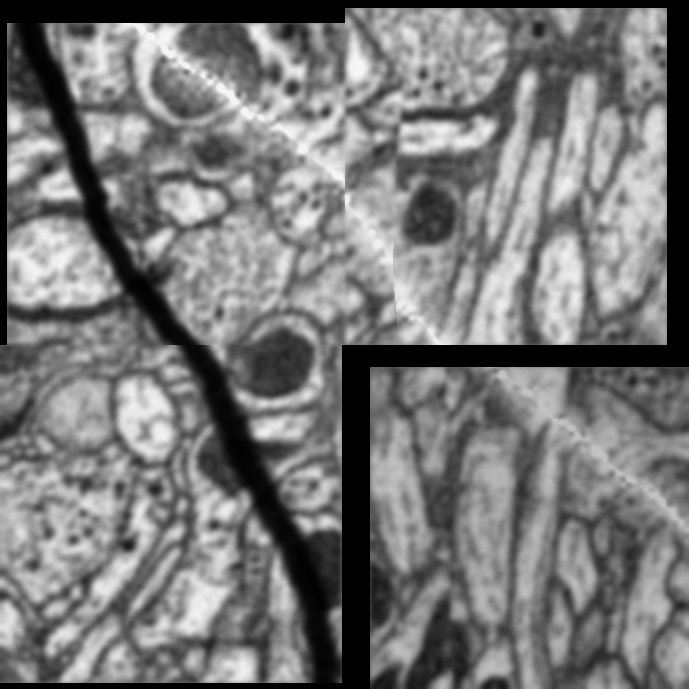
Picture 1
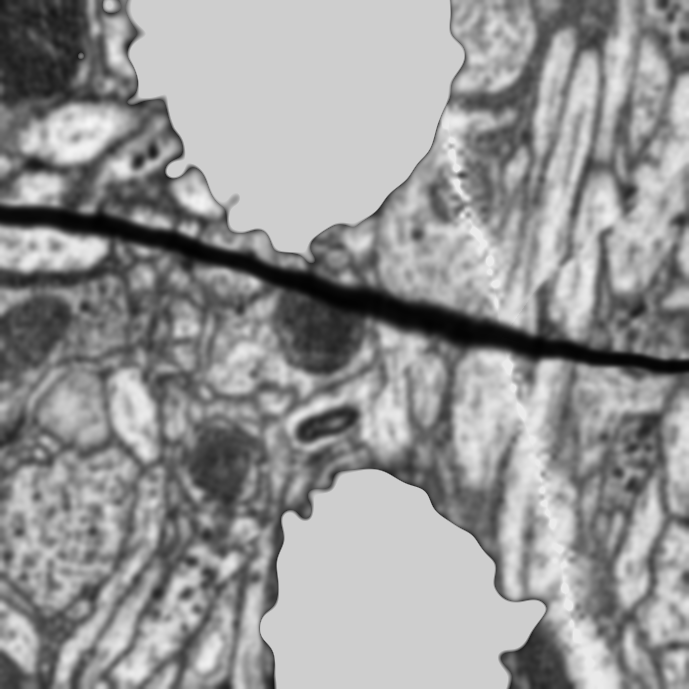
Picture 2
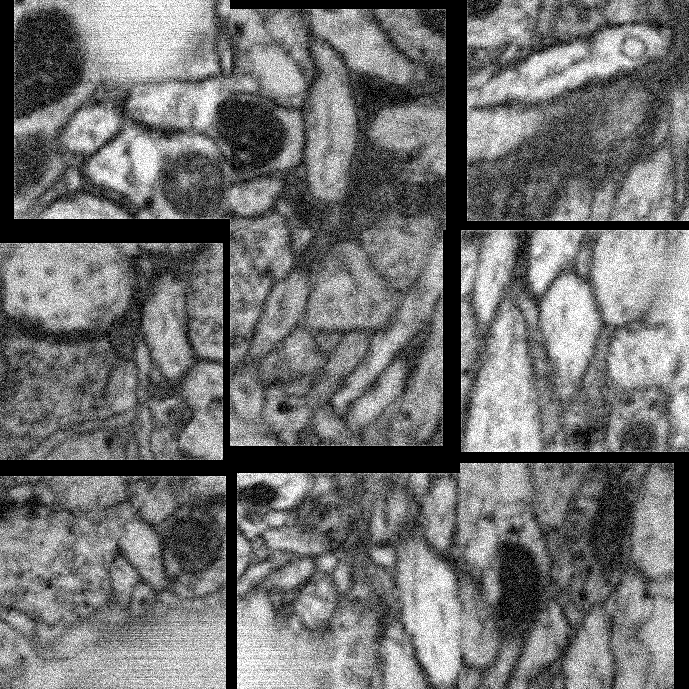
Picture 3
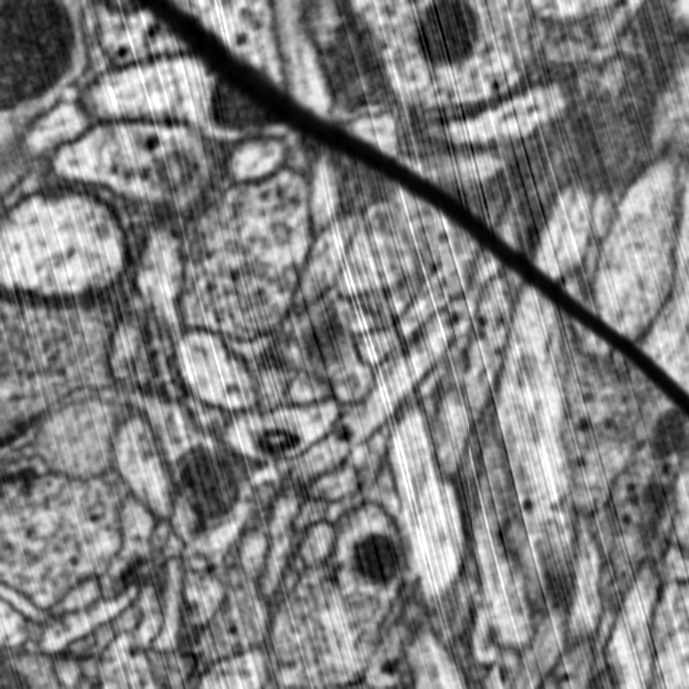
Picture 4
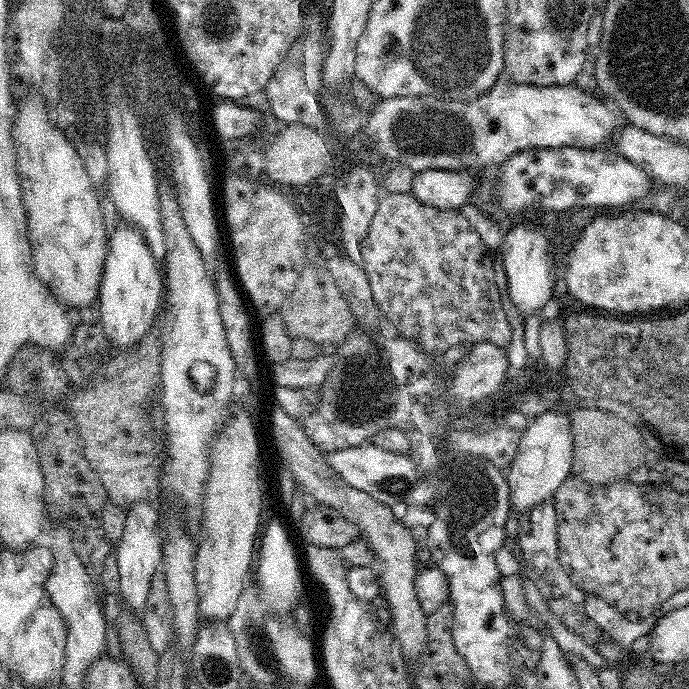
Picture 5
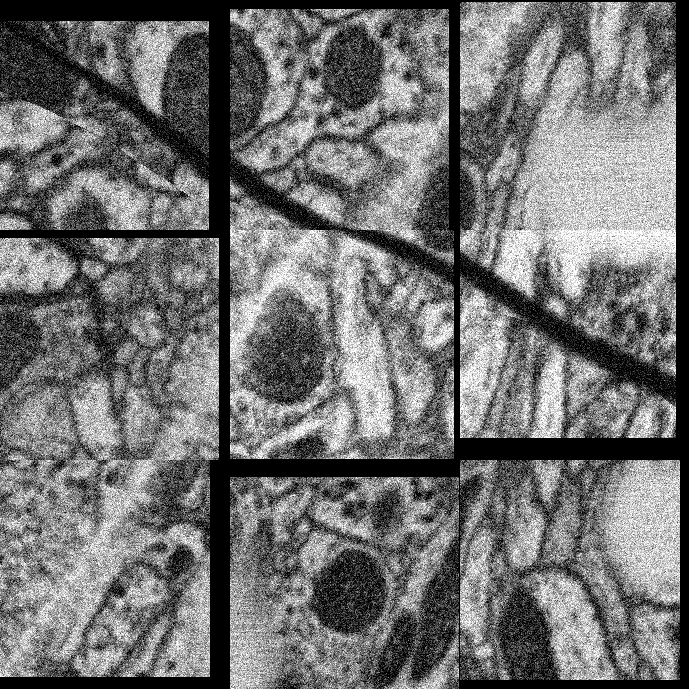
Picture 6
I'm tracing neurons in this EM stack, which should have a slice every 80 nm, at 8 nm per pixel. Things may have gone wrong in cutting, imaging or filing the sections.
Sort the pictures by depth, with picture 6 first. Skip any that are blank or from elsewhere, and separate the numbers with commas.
6, 2, 1, 5, 4, 3

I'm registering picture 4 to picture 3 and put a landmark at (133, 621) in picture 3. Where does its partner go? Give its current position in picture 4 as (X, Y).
(147, 569)

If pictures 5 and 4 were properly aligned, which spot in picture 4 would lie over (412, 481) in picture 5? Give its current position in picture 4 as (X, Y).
(272, 436)

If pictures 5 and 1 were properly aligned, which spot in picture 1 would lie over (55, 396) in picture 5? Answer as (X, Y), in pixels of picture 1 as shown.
(671, 435)

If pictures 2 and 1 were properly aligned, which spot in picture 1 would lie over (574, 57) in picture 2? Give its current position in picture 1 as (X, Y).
(542, 80)

